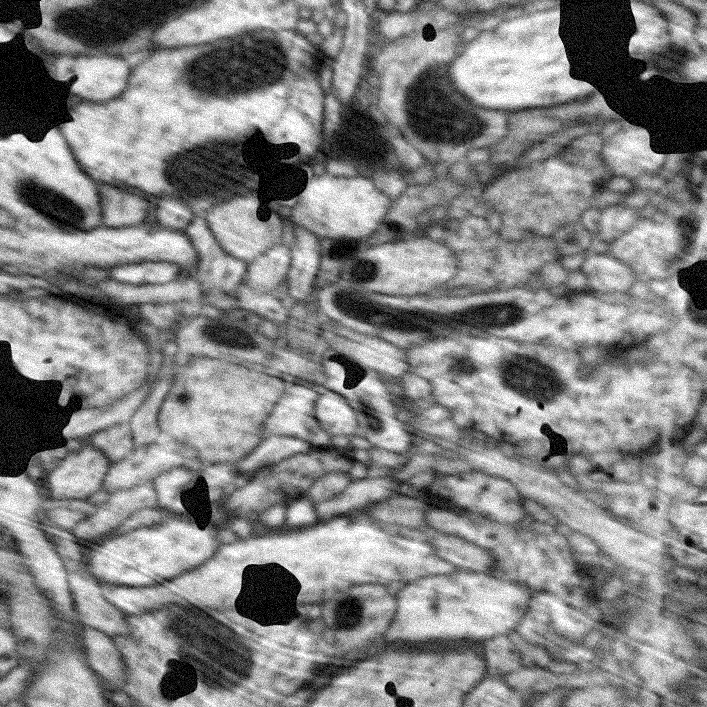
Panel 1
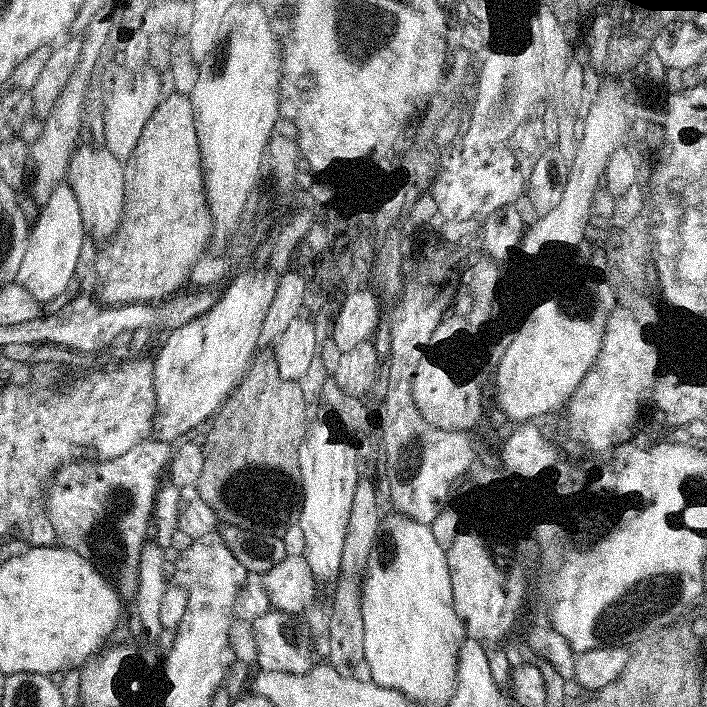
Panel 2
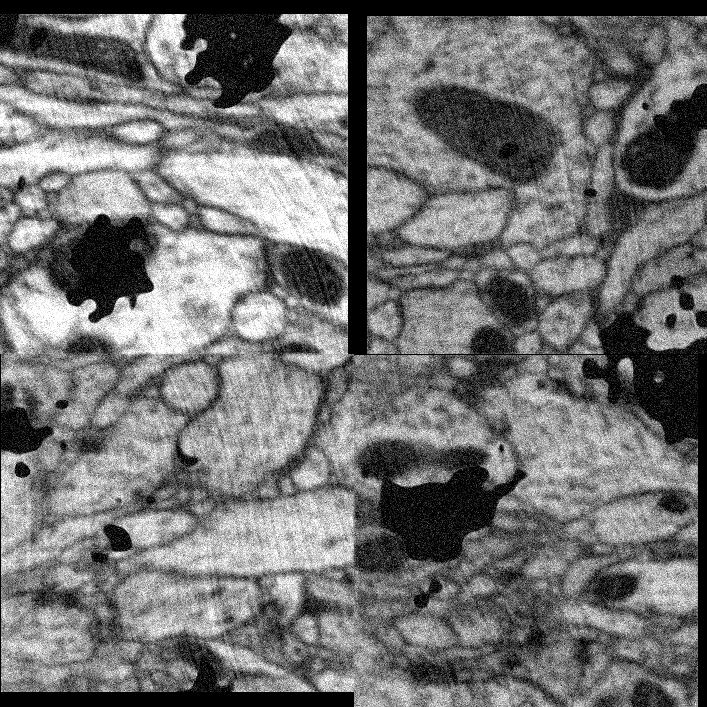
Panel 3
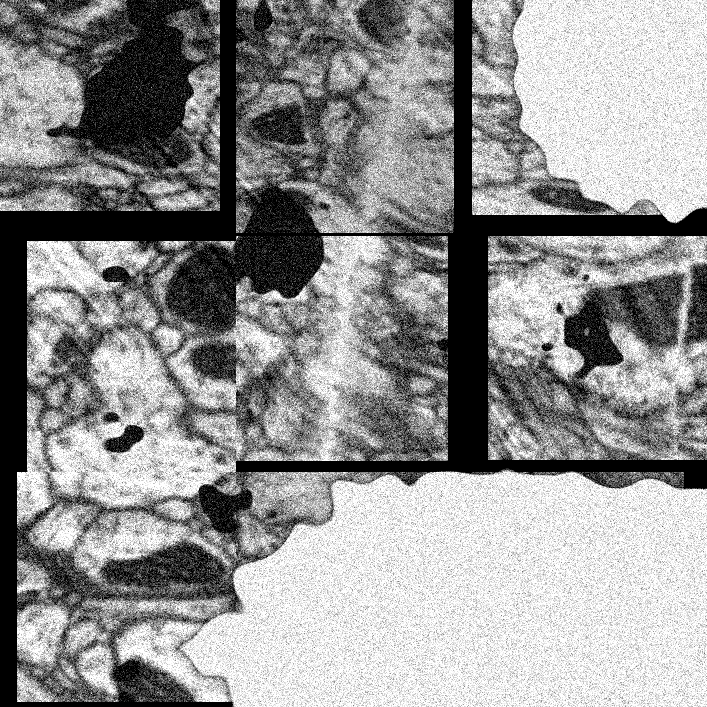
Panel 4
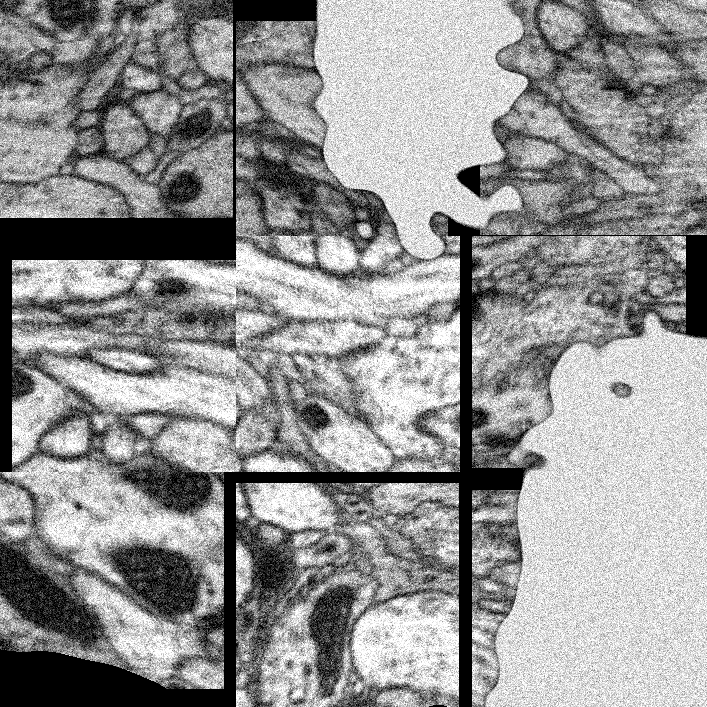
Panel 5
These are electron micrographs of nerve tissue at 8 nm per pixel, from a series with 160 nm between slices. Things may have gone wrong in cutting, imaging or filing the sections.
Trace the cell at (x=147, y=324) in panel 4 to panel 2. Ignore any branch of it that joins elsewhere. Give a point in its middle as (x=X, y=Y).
(x=256, y=551)

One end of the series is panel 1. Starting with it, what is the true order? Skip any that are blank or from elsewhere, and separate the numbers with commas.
1, 5, 3, 2, 4

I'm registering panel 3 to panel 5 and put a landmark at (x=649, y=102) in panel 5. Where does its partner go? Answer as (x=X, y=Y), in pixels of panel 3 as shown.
(x=73, y=448)

